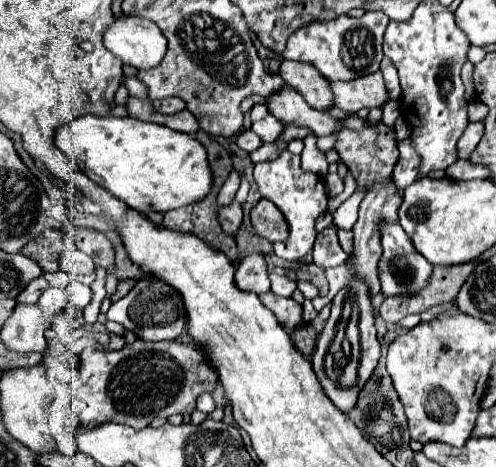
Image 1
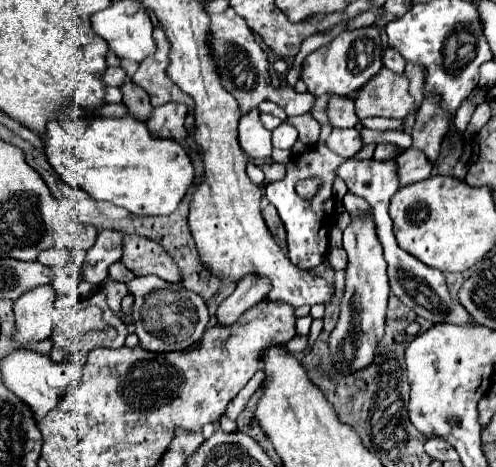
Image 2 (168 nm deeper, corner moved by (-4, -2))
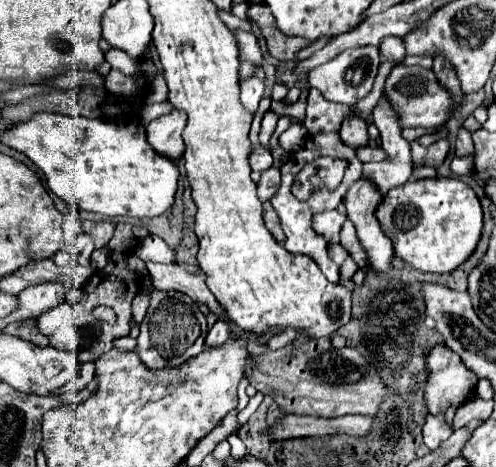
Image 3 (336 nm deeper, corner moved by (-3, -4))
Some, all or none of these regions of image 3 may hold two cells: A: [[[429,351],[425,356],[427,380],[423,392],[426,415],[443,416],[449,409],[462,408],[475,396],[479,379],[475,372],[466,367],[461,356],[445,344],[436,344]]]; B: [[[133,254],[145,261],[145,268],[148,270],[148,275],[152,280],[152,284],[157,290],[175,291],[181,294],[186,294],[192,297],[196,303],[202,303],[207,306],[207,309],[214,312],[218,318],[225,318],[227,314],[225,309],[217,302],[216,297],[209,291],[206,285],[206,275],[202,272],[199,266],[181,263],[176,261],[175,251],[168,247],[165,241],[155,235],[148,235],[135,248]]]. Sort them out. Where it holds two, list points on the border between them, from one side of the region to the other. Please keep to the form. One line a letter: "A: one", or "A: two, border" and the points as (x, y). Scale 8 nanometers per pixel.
A: one
B: two, border (145, 261), (148, 259), (163, 263), (175, 261)

